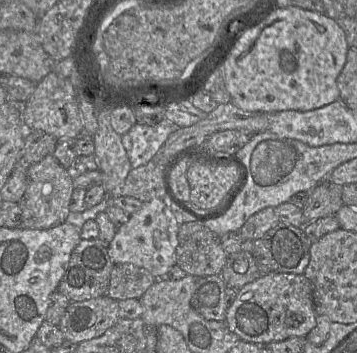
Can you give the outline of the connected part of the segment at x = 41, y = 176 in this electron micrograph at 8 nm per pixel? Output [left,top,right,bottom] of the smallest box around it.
[18,155,73,229]

